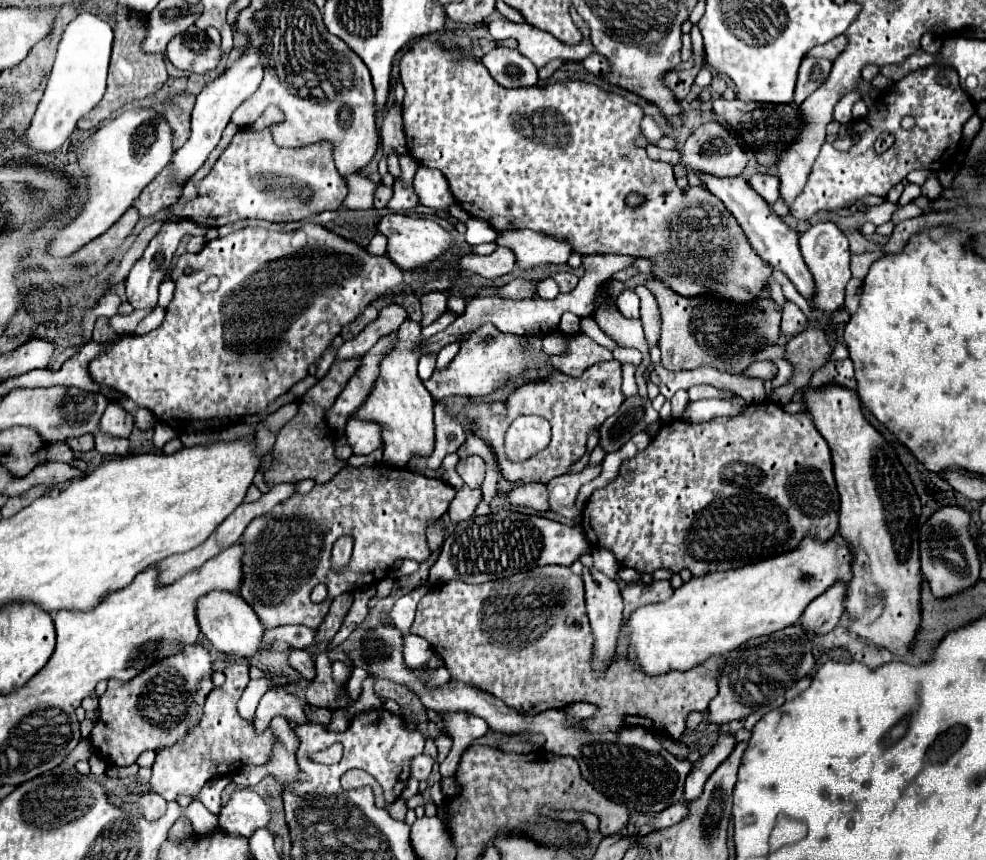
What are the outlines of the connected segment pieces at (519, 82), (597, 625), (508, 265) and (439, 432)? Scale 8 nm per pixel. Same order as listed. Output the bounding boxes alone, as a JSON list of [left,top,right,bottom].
[[482,48,538,88],[582,566,622,670],[460,250,514,278],[410,402,466,470]]

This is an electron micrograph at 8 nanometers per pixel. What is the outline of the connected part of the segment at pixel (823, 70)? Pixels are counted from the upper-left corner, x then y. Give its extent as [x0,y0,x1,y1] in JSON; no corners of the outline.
[794,56,832,106]

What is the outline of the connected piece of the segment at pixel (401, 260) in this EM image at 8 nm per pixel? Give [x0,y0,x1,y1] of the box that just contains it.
[376,213,452,270]

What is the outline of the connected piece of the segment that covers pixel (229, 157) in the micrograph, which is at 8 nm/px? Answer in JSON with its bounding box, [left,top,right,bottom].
[170,128,348,228]

